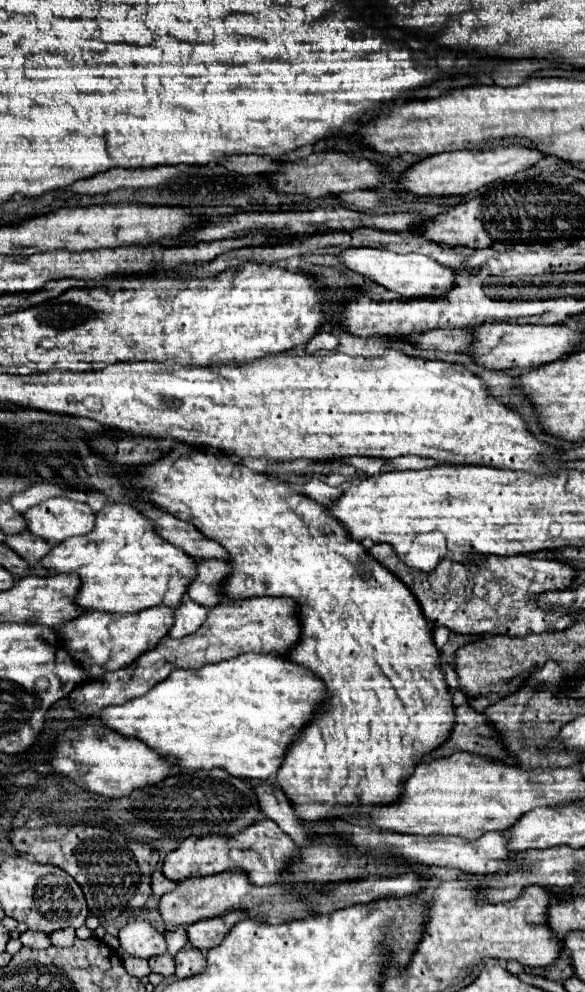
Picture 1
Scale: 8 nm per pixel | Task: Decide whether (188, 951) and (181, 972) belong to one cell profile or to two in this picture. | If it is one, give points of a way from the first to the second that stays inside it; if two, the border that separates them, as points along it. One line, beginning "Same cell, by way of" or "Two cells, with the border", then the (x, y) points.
Same cell, by way of (187, 962)

